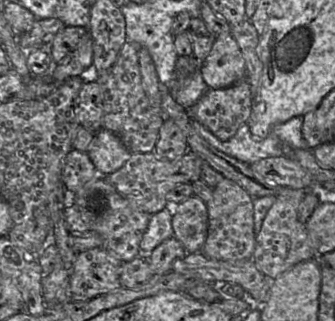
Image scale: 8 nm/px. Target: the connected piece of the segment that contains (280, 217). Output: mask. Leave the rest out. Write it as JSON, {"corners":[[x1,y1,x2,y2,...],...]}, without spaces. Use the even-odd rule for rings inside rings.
{"corners":[[282,187,263,220,261,229,255,237,252,260,257,269,266,277,275,279,294,265,316,258,316,254,311,247,306,224,303,224,298,218,298,207,307,191,311,190]]}

